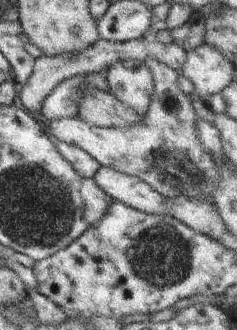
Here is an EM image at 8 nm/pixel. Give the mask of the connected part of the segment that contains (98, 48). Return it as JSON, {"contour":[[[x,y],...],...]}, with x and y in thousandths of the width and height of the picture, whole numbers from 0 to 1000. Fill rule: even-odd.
{"contour":[[[599,115],[544,124],[536,130],[460,130],[422,118],[376,148],[350,148],[308,167],[266,164],[249,173],[165,173],[148,179],[139,197],[139,224],[122,245],[76,264],[76,318],[114,333],[131,348],[156,352],[181,321],[181,306],[224,279],[224,270],[274,239],[321,233],[325,227],[443,218],[477,191],[494,185],[536,185],[578,179],[612,188],[620,179],[654,179],[671,191],[696,191],[717,209],[764,221],[764,209],[785,185],[785,158],[743,133],[692,136],[650,115]]]}

